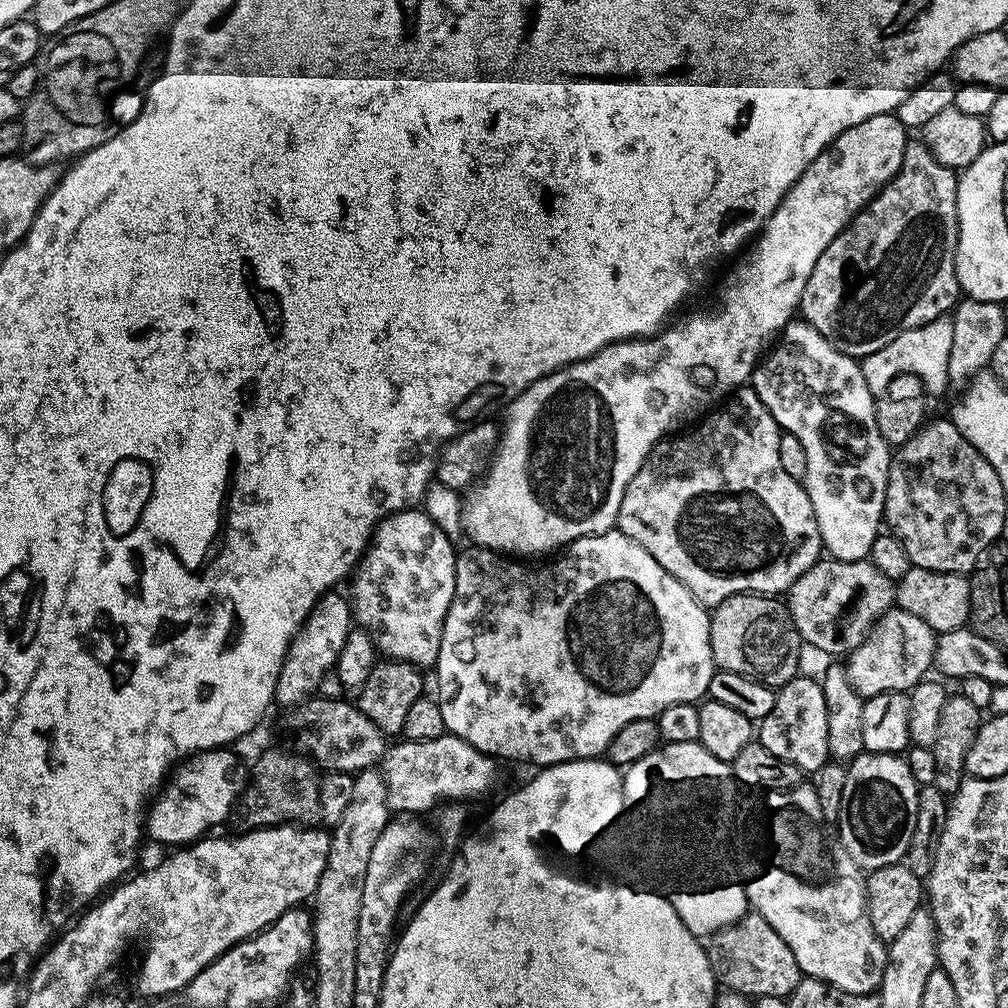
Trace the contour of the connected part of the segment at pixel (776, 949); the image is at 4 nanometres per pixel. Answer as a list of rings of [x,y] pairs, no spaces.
[[[749,911],[737,924],[731,924],[715,932],[707,941],[706,951],[717,985],[721,989],[737,992],[749,998],[786,998],[802,978],[790,946],[782,942],[778,930],[774,930],[774,926],[766,922],[766,918],[754,911]]]

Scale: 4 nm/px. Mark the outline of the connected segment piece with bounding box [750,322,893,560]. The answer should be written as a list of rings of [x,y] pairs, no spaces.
[[[790,322],[779,333],[771,351],[753,368],[750,386],[758,398],[762,398],[781,429],[794,434],[806,450],[806,474],[802,483],[818,522],[823,551],[833,560],[869,559],[874,542],[882,532],[888,466],[893,457],[890,445],[878,430],[874,393],[866,386],[859,363],[826,342],[814,326]]]

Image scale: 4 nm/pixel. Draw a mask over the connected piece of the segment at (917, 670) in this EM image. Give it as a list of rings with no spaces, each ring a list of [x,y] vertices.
[[[893,606],[868,632],[868,637],[846,657],[848,677],[865,698],[887,692],[908,692],[929,675],[937,633],[918,614]]]

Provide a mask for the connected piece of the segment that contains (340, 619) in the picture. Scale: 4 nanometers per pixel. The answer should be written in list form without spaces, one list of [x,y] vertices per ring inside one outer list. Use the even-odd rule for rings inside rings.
[[[336,590],[324,593],[288,643],[288,649],[278,674],[274,697],[275,703],[281,704],[284,710],[295,708],[303,700],[311,700],[317,695],[320,684],[328,672],[336,667],[338,654],[346,642],[346,634],[350,634],[354,626],[349,597],[339,596],[338,593],[339,591]]]

